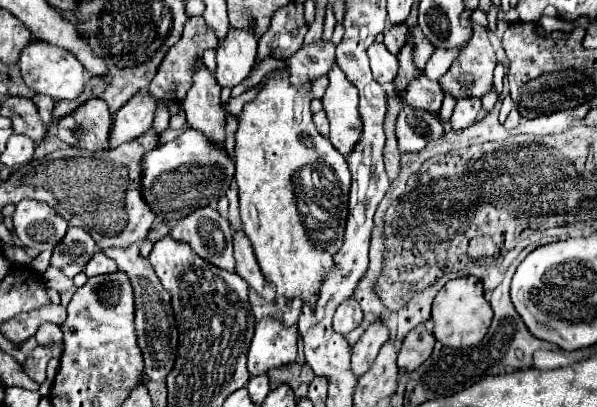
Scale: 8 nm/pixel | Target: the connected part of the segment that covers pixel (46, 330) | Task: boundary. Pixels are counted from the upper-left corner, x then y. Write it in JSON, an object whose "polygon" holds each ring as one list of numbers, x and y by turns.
{"polygon":[[44,322,38,332,36,332,36,340,42,346,50,346,52,342,60,342,62,340,62,330,60,326,56,326,54,322]]}

